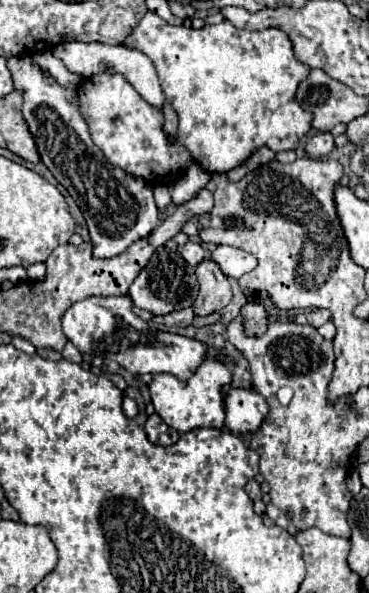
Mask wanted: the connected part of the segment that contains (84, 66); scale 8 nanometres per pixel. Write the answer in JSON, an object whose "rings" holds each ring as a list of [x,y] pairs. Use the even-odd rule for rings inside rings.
{"rings":[[[72,41],[72,43],[62,43],[58,47],[54,47],[52,51],[58,59],[64,61],[64,65],[72,71],[72,73],[78,73],[82,77],[92,77],[94,73],[120,73],[126,77],[126,81],[142,95],[142,99],[150,105],[154,105],[158,111],[162,111],[164,107],[164,93],[160,89],[160,81],[158,81],[158,75],[156,75],[156,69],[154,69],[154,63],[144,55],[144,53],[138,53],[138,49],[130,49],[130,47],[124,47],[124,45],[104,45],[104,43],[78,43],[78,41]]]}

